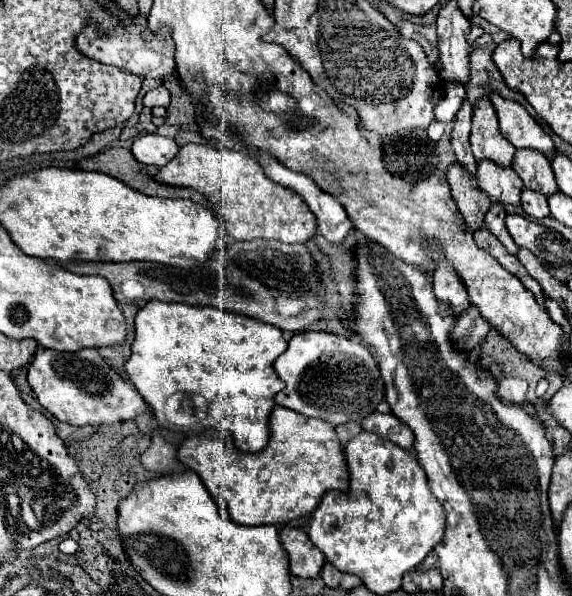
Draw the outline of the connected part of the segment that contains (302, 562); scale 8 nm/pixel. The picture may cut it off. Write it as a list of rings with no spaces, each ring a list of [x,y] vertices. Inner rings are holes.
[[[285,526],[279,532],[279,538],[289,554],[291,574],[299,578],[317,578],[325,564],[325,556],[311,544],[307,532],[301,526]]]

